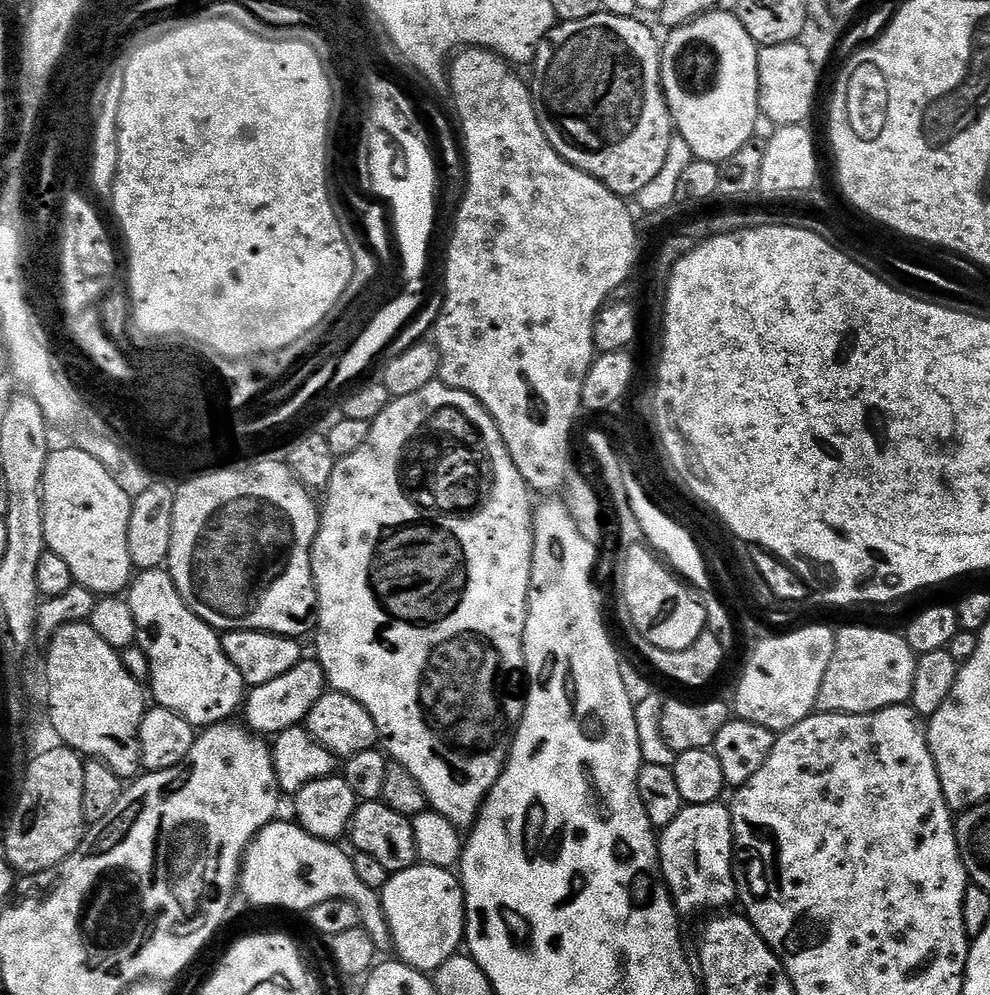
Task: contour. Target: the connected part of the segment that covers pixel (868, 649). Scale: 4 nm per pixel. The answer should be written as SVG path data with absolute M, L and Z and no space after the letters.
M860 628L853 634L856 649L843 660L840 654L833 656L830 666L824 669L820 700L828 710L835 709L836 692L844 688L843 707L848 710L877 712L879 708L889 708L895 704L907 705L912 699L917 653L913 652L907 639L896 632L884 628Z

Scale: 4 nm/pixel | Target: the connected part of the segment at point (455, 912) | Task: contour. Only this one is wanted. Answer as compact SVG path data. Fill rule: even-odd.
M417 862L406 870L393 872L380 892L380 905L384 908L395 955L411 968L425 974L435 973L461 951L464 889L455 871Z

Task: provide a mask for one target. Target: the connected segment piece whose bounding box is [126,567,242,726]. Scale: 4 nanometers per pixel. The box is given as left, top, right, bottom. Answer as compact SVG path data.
M163 567L143 569L128 585L126 599L136 627L135 647L143 650L148 659L147 683L152 684L151 699L153 696L159 707L178 713L193 726L211 726L232 718L236 712L236 687L241 687L242 681L222 650L217 629L184 605L167 570Z

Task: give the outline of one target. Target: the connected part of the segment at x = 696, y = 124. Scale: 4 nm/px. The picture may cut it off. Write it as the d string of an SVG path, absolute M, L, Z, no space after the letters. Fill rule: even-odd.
M718 10L718 18L708 19L706 36L714 42L712 34L718 32L718 46L710 46L700 40L690 40L690 44L678 54L678 72L684 72L682 90L698 90L696 98L684 96L678 90L672 76L658 76L658 87L664 97L668 113L672 116L675 131L690 146L697 160L709 160L719 165L721 160L741 146L746 146L756 132L756 120L761 119L760 95L758 94L758 46L746 34L746 28L731 11Z

